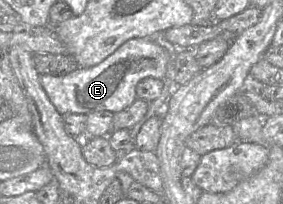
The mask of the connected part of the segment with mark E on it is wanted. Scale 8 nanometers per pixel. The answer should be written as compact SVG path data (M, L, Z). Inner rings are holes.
M132 38L94 67L79 67L62 76L40 75L40 82L61 115L89 115L97 111L117 113L137 99L136 86L140 81L146 78L164 79L170 58L165 48L149 38Z

